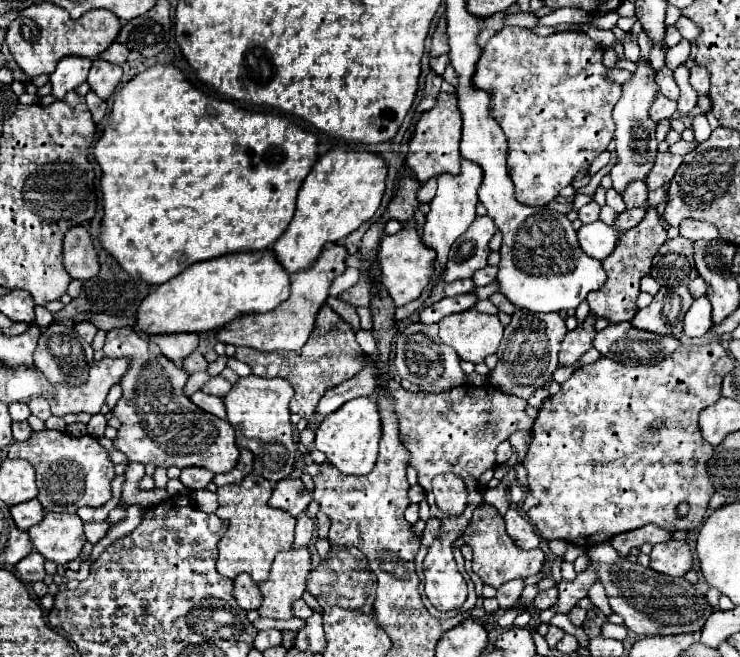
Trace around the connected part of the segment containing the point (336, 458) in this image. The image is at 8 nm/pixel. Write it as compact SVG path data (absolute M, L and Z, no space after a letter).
M356 397L330 413L316 429L314 445L328 461L346 475L368 475L378 459L378 441L382 437L380 413L372 397Z

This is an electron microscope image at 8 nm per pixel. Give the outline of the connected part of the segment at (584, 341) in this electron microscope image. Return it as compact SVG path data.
M590 313L584 323L580 323L576 329L568 331L568 335L562 341L562 349L560 349L560 365L562 367L574 367L580 357L592 349L592 341L596 335L596 327L594 327L596 317Z

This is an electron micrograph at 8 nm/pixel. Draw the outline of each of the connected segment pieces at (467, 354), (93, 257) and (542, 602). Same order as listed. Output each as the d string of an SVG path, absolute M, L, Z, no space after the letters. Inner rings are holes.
M476 309L448 315L438 325L440 325L440 339L446 345L450 345L458 353L460 359L472 361L472 363L480 363L488 355L496 353L496 349L498 349L498 345L502 341L502 329L504 329L496 315L486 315L486 313L480 313Z
M76 225L64 235L64 267L72 279L88 281L100 269L98 253L90 241L90 233Z
M552 587L552 589L548 589L548 591L536 595L536 599L534 599L534 607L540 609L540 611L542 611L542 609L548 609L548 607L552 607L552 605L556 603L556 599L558 599L558 589Z

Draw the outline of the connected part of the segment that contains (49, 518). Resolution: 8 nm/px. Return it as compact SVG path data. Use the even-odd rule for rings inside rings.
M46 513L46 517L42 519L42 523L30 527L30 541L34 545L34 549L44 557L50 559L58 565L64 565L72 559L76 559L86 543L84 537L84 529L82 529L82 519L74 513Z

